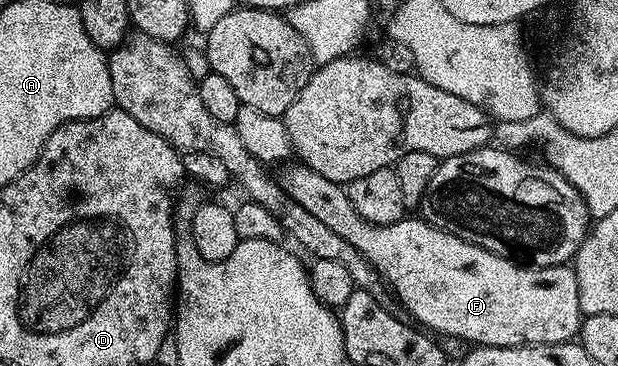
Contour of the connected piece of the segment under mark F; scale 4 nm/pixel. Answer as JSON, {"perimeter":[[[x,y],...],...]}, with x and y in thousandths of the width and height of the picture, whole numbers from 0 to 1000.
{"perimeter":[[[490,445],[479,451],[453,484],[461,530],[558,661],[570,667],[613,760],[631,776],[646,828],[672,866],[668,874],[684,902],[702,915],[717,910],[722,921],[743,921],[748,932],[762,932],[759,940],[767,948],[794,943],[798,954],[825,954],[830,943],[914,943],[937,918],[945,858],[927,732],[916,724],[853,730],[822,702],[806,702],[796,686],[783,686],[668,587],[659,587],[633,615],[604,615],[584,593],[576,566],[570,566],[555,508],[537,489],[524,489],[524,478],[505,467]]]}

